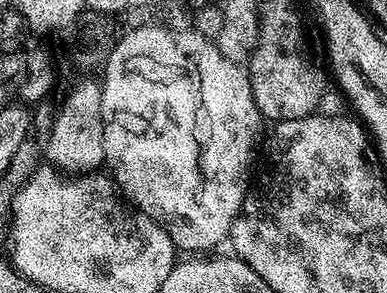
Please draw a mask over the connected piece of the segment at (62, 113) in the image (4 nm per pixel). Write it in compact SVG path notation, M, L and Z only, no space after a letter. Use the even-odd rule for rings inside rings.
M84 78L72 86L72 91L60 102L52 118L52 131L48 134L46 158L61 172L92 172L105 165L104 121L102 120L101 83Z

